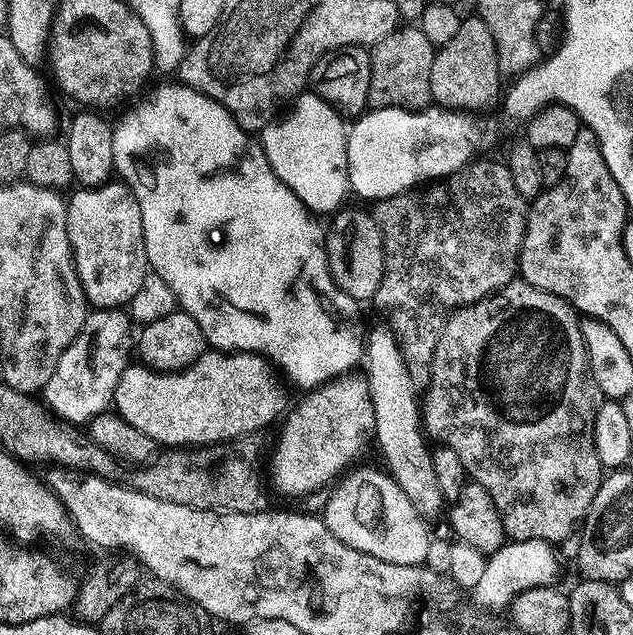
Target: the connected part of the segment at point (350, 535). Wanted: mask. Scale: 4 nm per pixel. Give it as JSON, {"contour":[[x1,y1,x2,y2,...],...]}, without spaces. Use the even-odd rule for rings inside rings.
{"contour":[[383,468,355,469,329,495,322,512,324,526,342,543,374,555,374,559,399,565,424,565,430,534,424,526,425,518,406,499,406,491]]}

